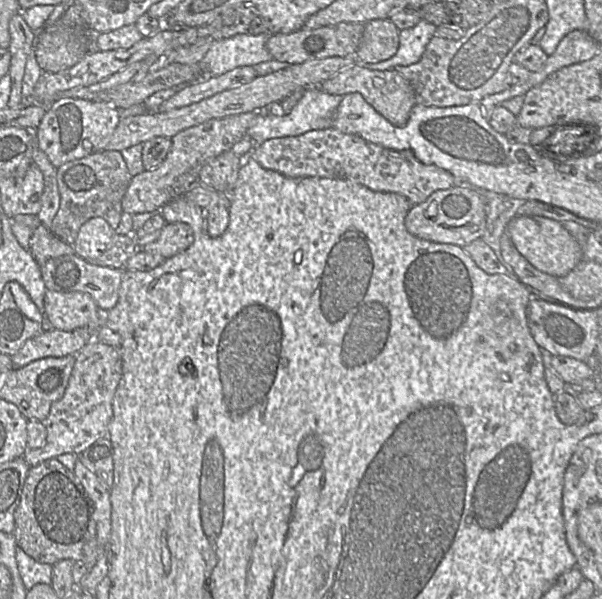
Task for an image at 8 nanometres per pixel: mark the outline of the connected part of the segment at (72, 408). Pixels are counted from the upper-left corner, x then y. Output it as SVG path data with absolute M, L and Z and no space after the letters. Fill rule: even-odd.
M92 340L76 353L75 364L64 395L53 403L49 415L43 421L47 431L45 444L38 449L27 450L23 455L30 467L65 453L79 455L97 440L108 437L108 425L113 415L112 401L121 377L122 359L117 347Z

